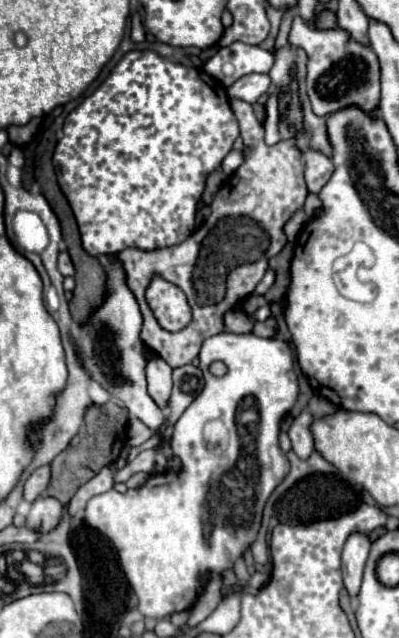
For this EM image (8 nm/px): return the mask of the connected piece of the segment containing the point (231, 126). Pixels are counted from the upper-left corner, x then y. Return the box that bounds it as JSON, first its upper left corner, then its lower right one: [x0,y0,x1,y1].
[53,50,239,256]

